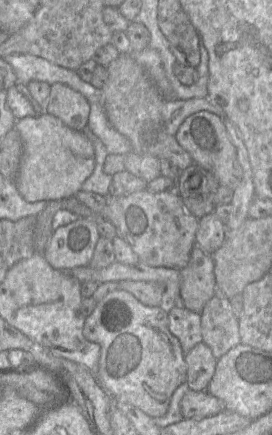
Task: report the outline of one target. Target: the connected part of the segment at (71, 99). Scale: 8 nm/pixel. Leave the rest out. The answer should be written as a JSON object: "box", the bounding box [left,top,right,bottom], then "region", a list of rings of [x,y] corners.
{"box":[44,83,90,131],"region":[[[55,83],[51,85],[44,111],[60,119],[69,128],[82,131],[88,123],[90,105],[78,91]]]}

